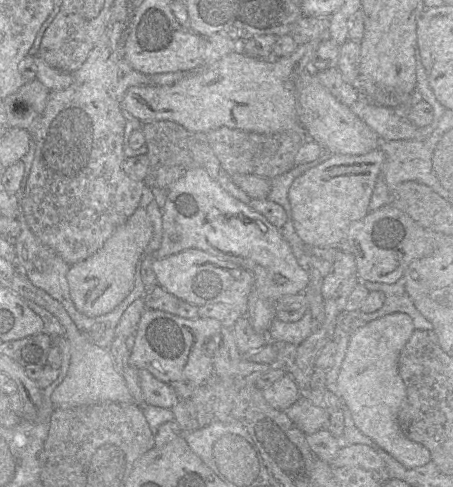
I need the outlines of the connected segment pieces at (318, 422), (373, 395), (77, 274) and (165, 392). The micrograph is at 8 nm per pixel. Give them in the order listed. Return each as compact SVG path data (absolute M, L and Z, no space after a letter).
M299 398L284 412L305 435L328 428L327 410L315 406L307 399Z
M400 312L359 328L350 337L336 383L337 393L349 408L355 426L407 469L431 461L429 450L408 439L398 423L398 413L406 399L406 387L398 370L399 355L414 331L412 318Z
M139 206L91 257L70 266L67 273L71 298L77 310L87 317L98 317L112 312L134 287L136 266L153 235L153 226L145 208Z
M138 369L138 377L145 405L171 409L181 400L171 385L156 379L149 371Z

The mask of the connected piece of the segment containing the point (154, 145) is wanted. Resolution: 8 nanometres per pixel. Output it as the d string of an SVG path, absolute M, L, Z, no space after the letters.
M170 120L142 123L147 147L146 154L150 161L149 172L144 179L147 187L167 190L188 170L194 168L205 169L217 181L220 170L223 168L209 145L207 133L189 131L182 125Z

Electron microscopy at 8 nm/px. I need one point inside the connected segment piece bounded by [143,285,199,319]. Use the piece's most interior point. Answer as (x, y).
(158, 298)

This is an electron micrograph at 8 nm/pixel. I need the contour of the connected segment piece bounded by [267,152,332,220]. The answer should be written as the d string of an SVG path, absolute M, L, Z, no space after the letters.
M324 152L318 159L305 164L299 164L288 172L278 175L270 180L271 188L267 199L281 205L285 209L287 220L290 219L291 213L288 192L293 181L307 170L319 165L331 156L331 154Z

